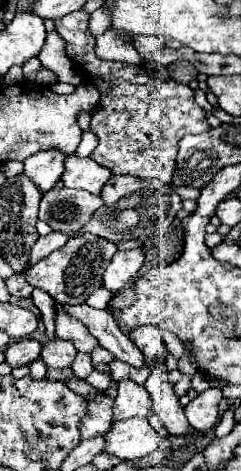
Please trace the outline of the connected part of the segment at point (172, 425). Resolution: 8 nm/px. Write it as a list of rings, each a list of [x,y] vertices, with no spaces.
[[[156,358],[150,370],[150,376],[144,384],[152,394],[154,406],[152,416],[158,416],[158,422],[168,430],[168,434],[190,434],[190,424],[186,422],[184,408],[178,402],[174,384],[168,380],[168,368],[162,358]]]

